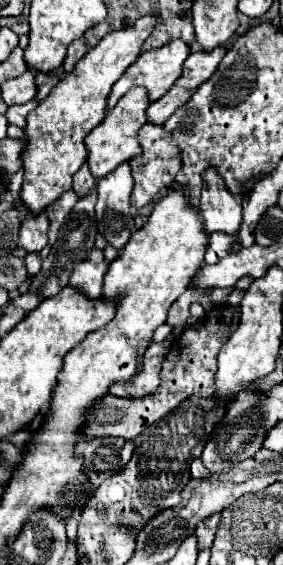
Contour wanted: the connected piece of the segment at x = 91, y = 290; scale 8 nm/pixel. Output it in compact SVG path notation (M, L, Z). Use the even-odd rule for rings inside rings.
M92 249L86 257L86 261L82 261L80 265L76 265L76 269L72 271L72 277L68 281L68 285L72 289L82 291L88 299L96 299L102 295L102 279L106 273L108 265L104 261L102 251Z

